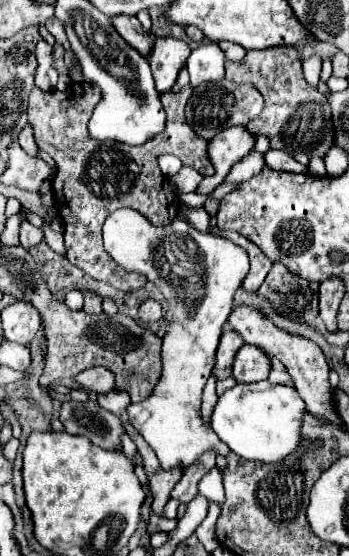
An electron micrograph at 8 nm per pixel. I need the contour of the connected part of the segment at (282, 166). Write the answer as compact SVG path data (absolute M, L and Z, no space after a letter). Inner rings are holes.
M269 149L264 153L267 166L276 171L287 171L293 173L308 173L307 166L302 165L285 151Z

